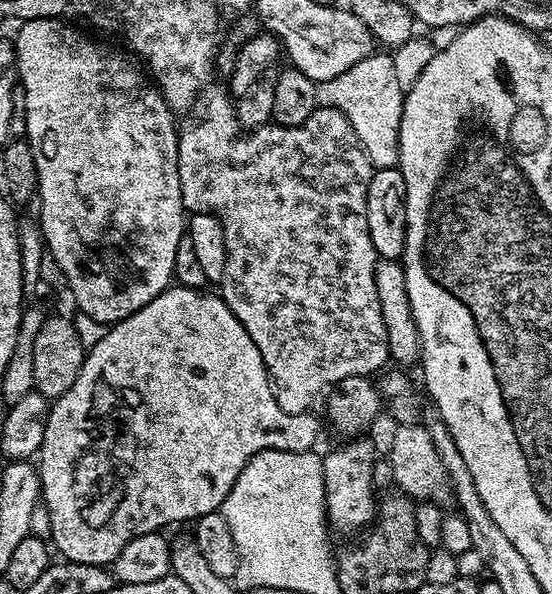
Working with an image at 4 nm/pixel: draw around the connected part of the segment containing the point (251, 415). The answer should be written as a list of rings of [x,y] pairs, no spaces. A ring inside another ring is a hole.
[[[170,287],[164,289],[158,297],[151,299],[147,307],[135,311],[127,319],[116,322],[85,354],[85,362],[79,371],[79,379],[71,383],[71,391],[52,402],[47,431],[43,435],[39,454],[39,472],[41,475],[41,496],[51,517],[51,541],[62,553],[66,562],[87,565],[112,566],[113,560],[139,535],[147,535],[168,530],[168,525],[177,525],[180,521],[192,522],[208,513],[216,513],[227,499],[231,487],[235,487],[235,479],[247,467],[247,463],[255,455],[268,449],[278,449],[284,453],[308,453],[314,448],[317,436],[321,433],[321,425],[313,415],[288,413],[275,403],[275,388],[269,380],[269,373],[263,363],[263,355],[259,355],[259,347],[251,343],[251,335],[235,319],[235,315],[227,307],[220,295],[209,294],[209,291]]]

